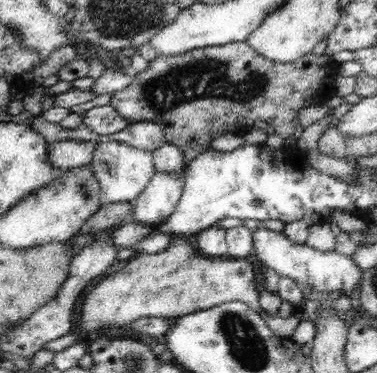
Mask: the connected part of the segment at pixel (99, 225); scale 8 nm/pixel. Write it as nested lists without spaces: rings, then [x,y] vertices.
[[[134,202],[105,203],[78,231],[78,235],[100,233],[111,229],[118,222],[125,222],[134,214]]]

